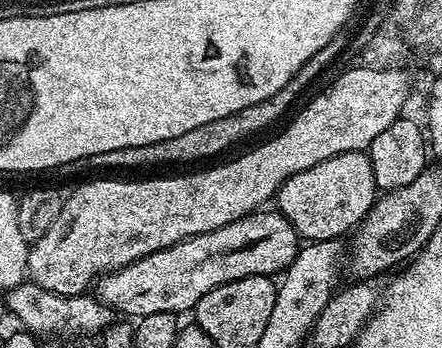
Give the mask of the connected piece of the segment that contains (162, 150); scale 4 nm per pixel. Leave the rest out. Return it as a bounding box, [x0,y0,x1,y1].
[61,47,334,177]

